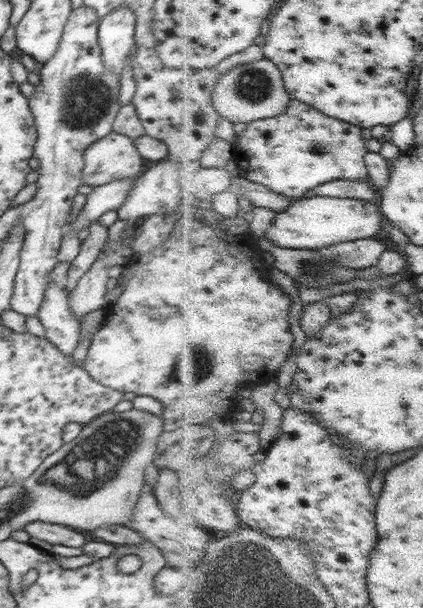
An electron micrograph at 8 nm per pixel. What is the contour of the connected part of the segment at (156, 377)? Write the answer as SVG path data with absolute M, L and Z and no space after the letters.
M207 211L189 212L163 226L159 243L154 250L143 254L135 253L124 265L125 281L119 282L123 291L117 301L107 307L106 320L92 337L85 363L81 366L97 382L119 392L133 392L136 396L152 396L158 400L160 412L166 425L222 425L222 417L227 416L228 405L239 399L238 392L243 386L255 383L257 386L274 380L285 360L289 360L295 344L295 334L291 330L291 296L281 286L275 286L269 278L271 268L265 262L266 253L259 246L256 237L250 234L246 238L227 234L218 218Z

